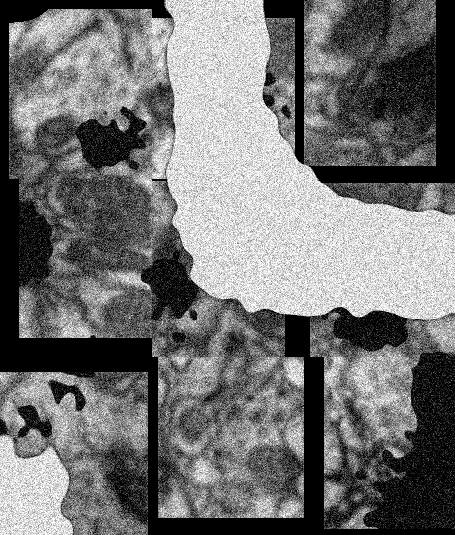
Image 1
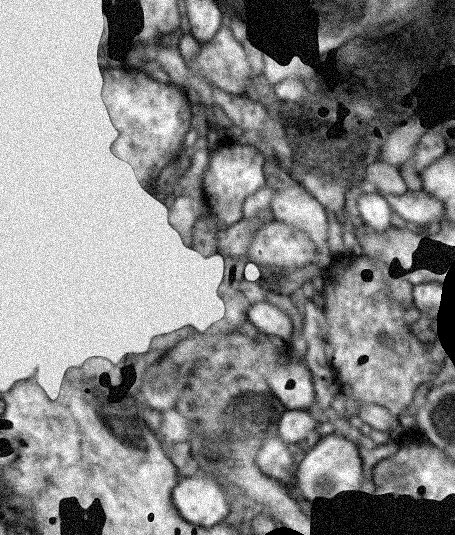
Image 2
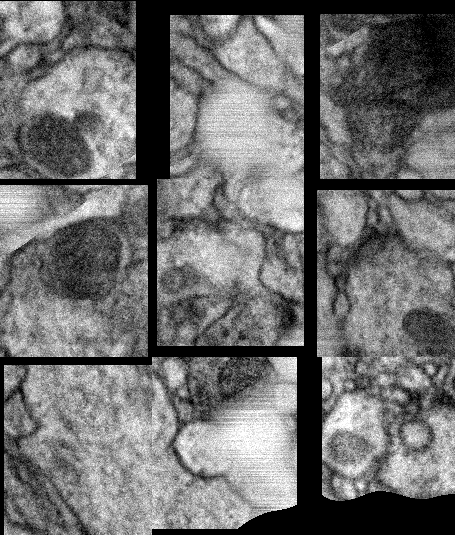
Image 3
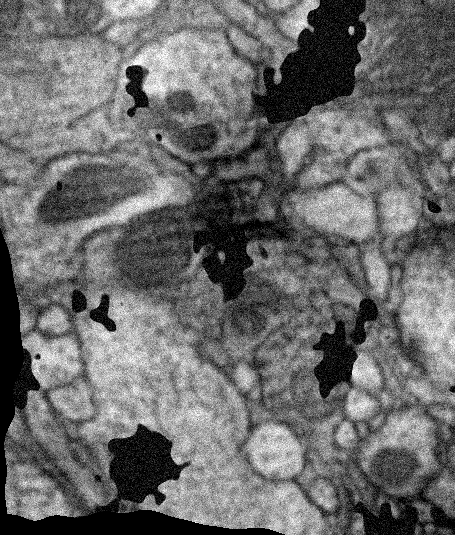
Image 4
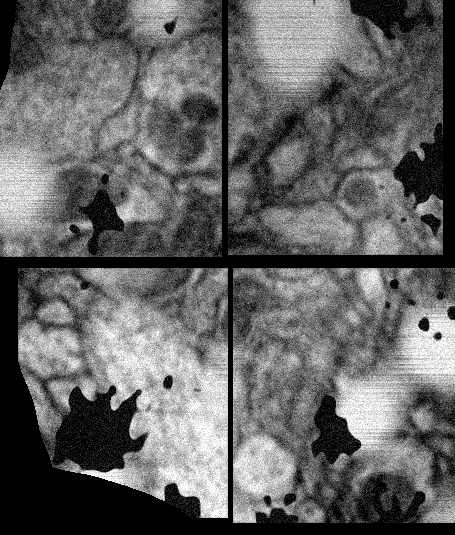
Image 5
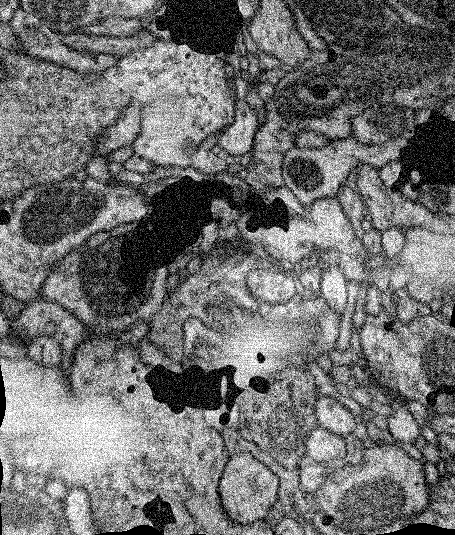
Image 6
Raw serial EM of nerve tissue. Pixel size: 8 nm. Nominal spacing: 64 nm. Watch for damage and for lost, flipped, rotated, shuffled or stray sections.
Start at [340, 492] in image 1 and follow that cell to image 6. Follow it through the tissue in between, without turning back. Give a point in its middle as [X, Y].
[323, 447]

